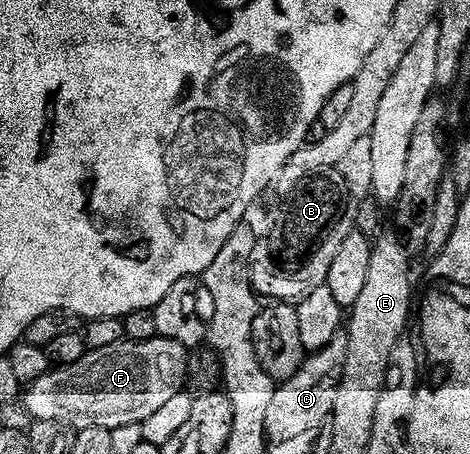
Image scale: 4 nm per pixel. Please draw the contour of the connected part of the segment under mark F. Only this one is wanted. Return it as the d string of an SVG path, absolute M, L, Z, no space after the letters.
M156 336L148 341L121 340L113 347L90 350L77 363L52 368L41 379L30 382L22 390L21 405L27 408L28 418L36 421L52 421L67 425L70 429L116 429L126 425L137 425L149 415L154 415L173 395L184 392L187 380L187 359L189 351L173 339Z

